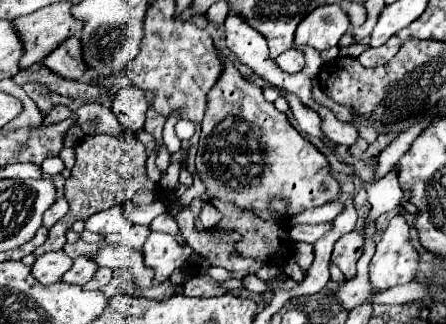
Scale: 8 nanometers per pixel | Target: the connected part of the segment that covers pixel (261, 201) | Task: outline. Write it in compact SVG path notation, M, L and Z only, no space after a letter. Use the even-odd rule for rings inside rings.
M227 59L223 61L225 61L225 71L221 73L217 85L207 95L207 113L201 123L201 141L195 159L197 175L205 185L205 199L223 217L215 227L203 231L215 235L217 239L229 233L239 233L242 239L233 247L241 257L251 257L257 261L271 259L283 263L293 257L293 249L295 249L295 241L287 237L289 221L299 213L303 213L307 207L319 207L335 201L341 195L341 185L331 175L327 157L313 143L301 137L301 133L289 123L285 113L277 111L273 103L265 101L263 91L255 83L243 79L243 75L237 71L237 67L231 61ZM275 197L287 201L287 211L283 215L271 209L271 199Z

